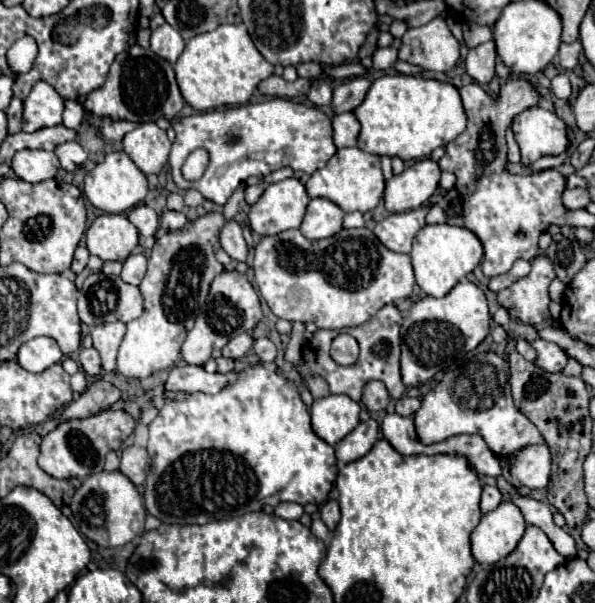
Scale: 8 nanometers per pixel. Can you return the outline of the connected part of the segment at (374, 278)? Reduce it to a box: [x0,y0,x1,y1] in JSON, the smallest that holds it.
[254,228,416,330]

